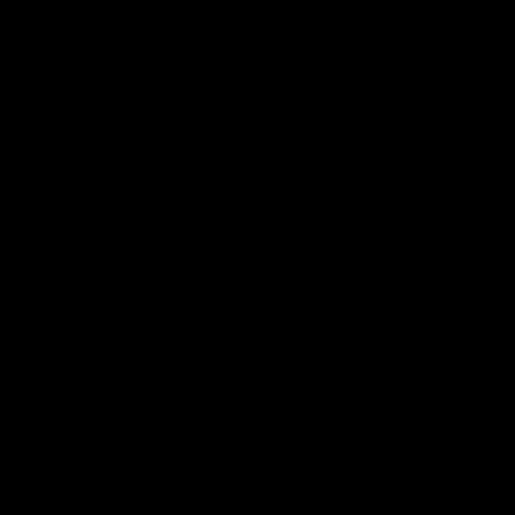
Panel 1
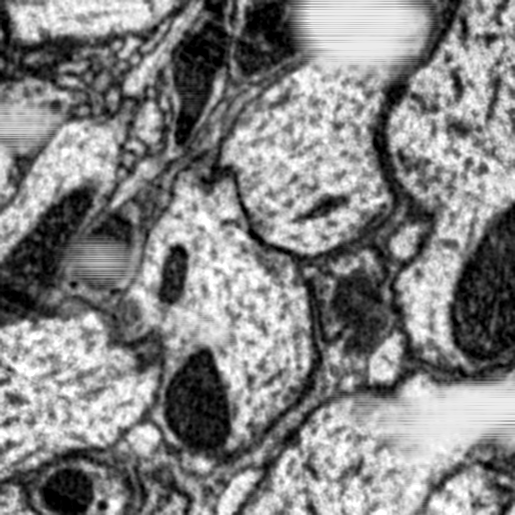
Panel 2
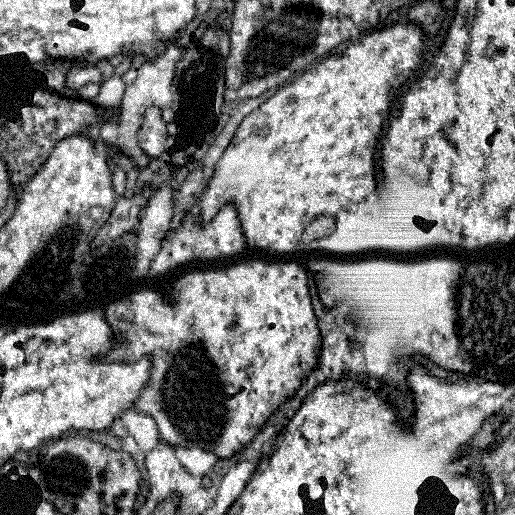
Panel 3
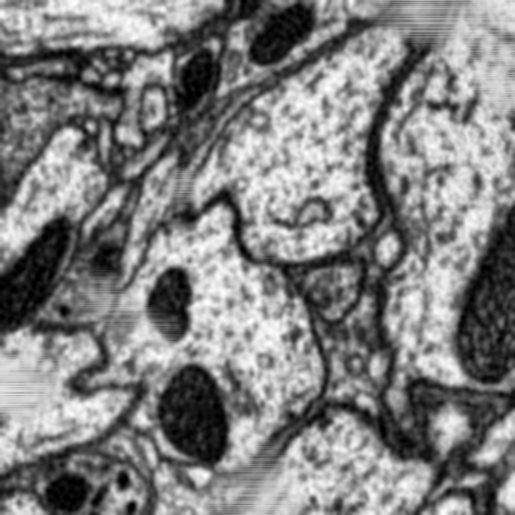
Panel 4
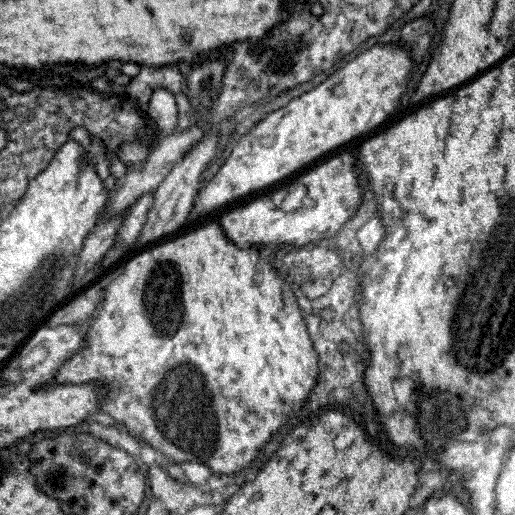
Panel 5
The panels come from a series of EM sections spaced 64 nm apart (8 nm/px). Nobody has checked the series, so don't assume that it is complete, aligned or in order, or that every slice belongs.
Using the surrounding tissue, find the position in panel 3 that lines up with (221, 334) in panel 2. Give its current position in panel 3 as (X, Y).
(219, 312)

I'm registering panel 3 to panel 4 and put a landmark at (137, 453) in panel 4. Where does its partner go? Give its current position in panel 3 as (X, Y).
(136, 440)

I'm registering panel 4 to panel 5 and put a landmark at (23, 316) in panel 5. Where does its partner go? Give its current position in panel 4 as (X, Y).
(16, 305)

